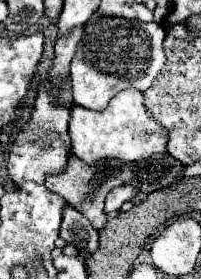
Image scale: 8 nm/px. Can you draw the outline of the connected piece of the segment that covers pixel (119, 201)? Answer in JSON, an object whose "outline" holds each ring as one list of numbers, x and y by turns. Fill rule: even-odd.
{"outline":[[126,184,126,186,118,186,118,188,114,188,114,190,108,192,108,196,106,196,106,212,120,210,120,206,122,206,124,202,132,200,136,194,138,194,138,190,136,190,132,184]]}

